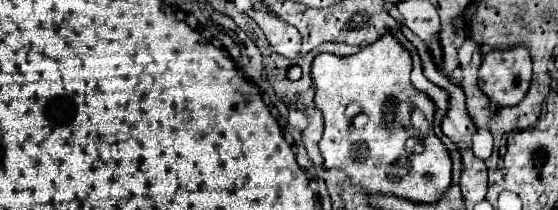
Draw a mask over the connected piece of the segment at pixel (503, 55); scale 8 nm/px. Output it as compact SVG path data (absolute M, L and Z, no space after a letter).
M514 47L484 55L478 85L496 107L514 107L526 97L530 77L532 61L528 51L524 47Z

